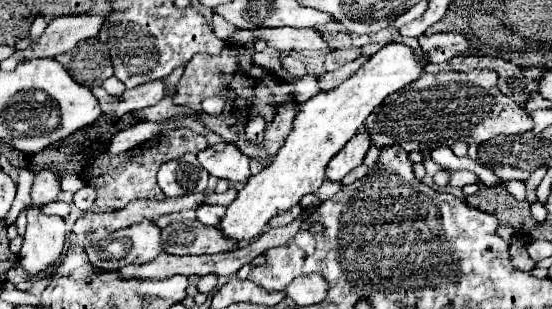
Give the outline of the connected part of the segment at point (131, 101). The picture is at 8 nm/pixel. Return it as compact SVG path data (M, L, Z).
M157 80L157 82L147 82L143 86L137 86L133 90L125 90L125 94L121 98L107 96L107 92L101 86L93 87L93 94L99 98L101 110L105 114L123 116L127 112L135 112L135 110L161 102L163 96L169 94L169 90L167 90L165 80Z

